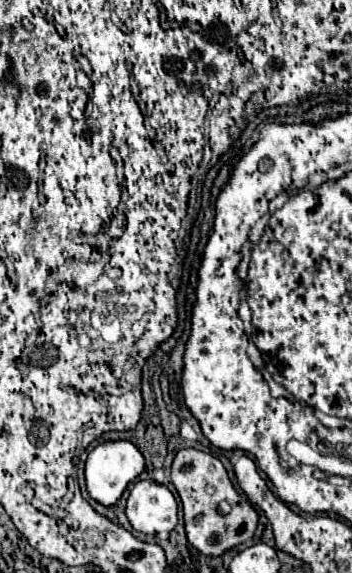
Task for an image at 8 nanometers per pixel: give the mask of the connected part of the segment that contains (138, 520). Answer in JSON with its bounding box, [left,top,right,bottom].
[126,480,178,536]

